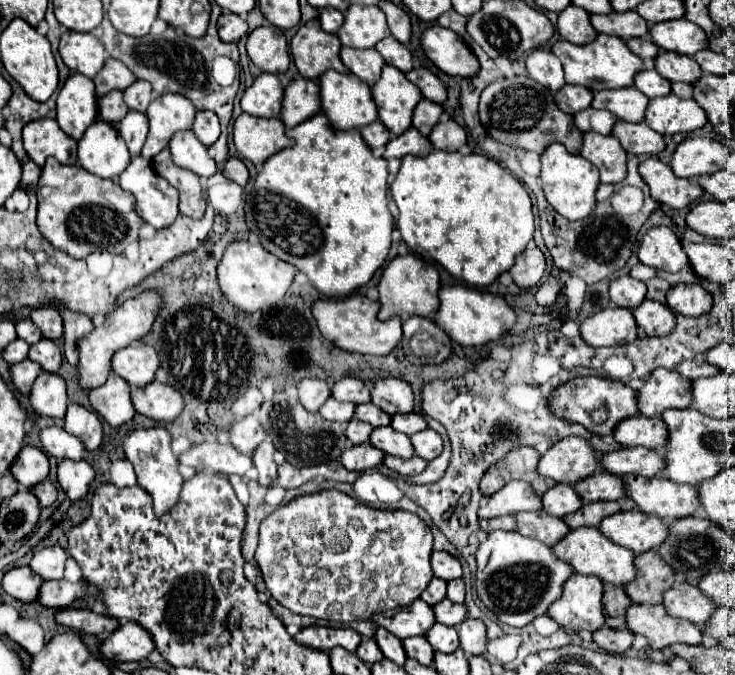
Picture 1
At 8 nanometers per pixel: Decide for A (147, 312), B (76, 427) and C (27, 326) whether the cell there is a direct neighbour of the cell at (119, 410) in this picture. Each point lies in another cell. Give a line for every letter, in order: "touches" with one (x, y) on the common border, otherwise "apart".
A: touches (102, 384)
B: touches (96, 413)
C: apart

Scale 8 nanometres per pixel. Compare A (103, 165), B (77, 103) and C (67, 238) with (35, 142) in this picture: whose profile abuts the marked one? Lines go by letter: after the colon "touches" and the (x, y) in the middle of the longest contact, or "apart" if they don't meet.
A: touches (77, 152)
B: touches (64, 131)
C: touches (58, 161)

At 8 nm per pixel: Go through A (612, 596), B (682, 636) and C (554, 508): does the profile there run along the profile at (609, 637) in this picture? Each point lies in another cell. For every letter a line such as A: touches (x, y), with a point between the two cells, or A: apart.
A: touches (614, 627)
B: touches (630, 630)
C: apart

